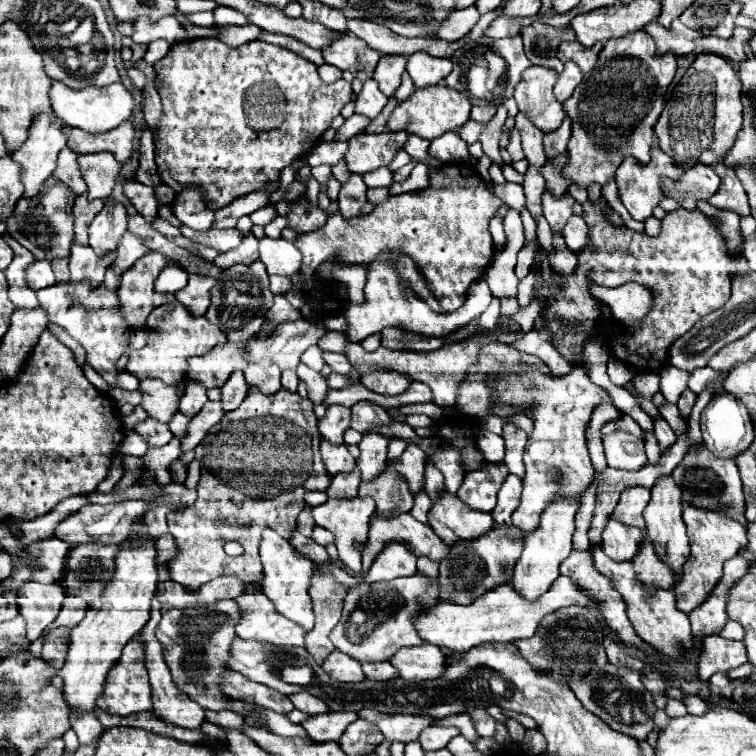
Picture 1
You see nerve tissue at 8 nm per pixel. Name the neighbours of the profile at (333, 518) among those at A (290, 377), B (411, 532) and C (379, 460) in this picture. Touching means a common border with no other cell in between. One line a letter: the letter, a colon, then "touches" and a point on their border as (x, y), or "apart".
A: apart
B: touches (366, 542)
C: apart

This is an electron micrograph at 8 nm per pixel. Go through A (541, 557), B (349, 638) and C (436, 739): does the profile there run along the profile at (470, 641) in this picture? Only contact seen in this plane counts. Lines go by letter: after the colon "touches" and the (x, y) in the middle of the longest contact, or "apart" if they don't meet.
A: touches (534, 598)
B: touches (417, 616)
C: apart

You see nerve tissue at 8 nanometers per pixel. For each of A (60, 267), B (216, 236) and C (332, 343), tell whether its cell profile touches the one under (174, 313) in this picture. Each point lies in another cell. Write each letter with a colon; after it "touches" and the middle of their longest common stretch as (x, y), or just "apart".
A: apart
B: apart
C: apart

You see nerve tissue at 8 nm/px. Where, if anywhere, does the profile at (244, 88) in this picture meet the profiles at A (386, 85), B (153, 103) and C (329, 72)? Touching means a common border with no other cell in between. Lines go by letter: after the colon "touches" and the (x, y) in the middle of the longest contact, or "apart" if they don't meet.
A: apart
B: touches (161, 108)
C: touches (326, 81)

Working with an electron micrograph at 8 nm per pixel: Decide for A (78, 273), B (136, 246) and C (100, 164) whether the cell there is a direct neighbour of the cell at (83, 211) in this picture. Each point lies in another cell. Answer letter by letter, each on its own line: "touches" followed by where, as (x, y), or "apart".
A: touches (81, 244)
B: apart
C: touches (93, 199)

